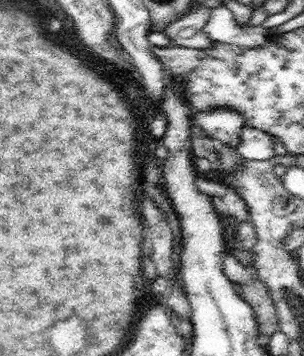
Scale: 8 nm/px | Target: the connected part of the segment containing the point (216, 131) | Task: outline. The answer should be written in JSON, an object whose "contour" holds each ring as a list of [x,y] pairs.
{"contour":[[[217,107],[213,111],[197,111],[193,115],[193,127],[201,127],[213,141],[227,143],[235,149],[245,121],[233,107]]]}

